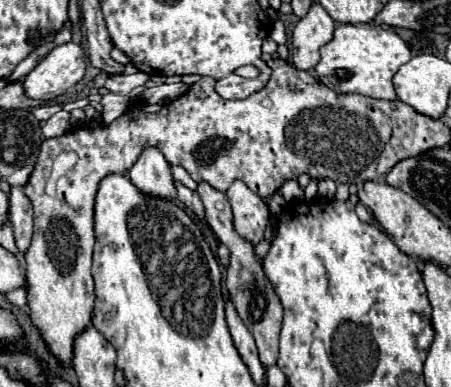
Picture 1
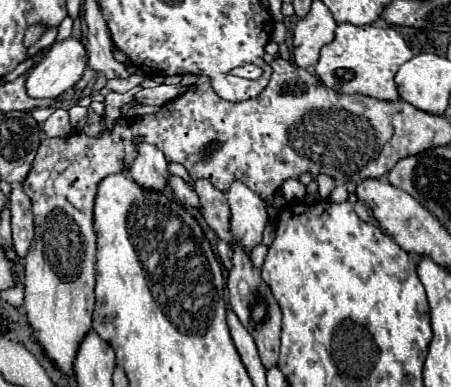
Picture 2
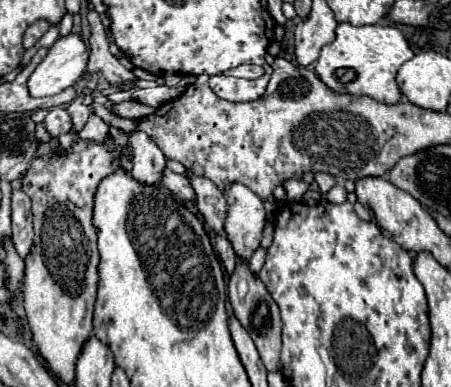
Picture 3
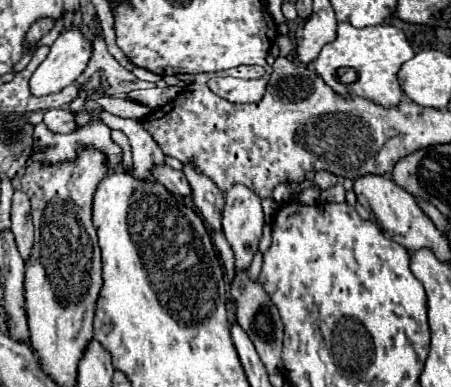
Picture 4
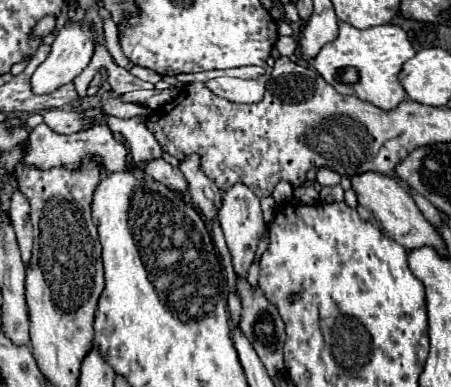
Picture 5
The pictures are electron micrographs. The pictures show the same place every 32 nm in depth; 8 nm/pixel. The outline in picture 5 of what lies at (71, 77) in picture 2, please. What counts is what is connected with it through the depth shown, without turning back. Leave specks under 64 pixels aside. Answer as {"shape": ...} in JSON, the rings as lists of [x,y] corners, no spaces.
{"shape":[[[70,22],[68,26],[64,26],[58,32],[48,58],[32,74],[32,80],[30,80],[32,92],[34,94],[48,94],[48,92],[54,92],[56,88],[60,88],[64,84],[70,84],[88,66],[88,62],[94,54],[94,46],[96,46],[96,34],[90,26],[76,24],[76,22]]]}

